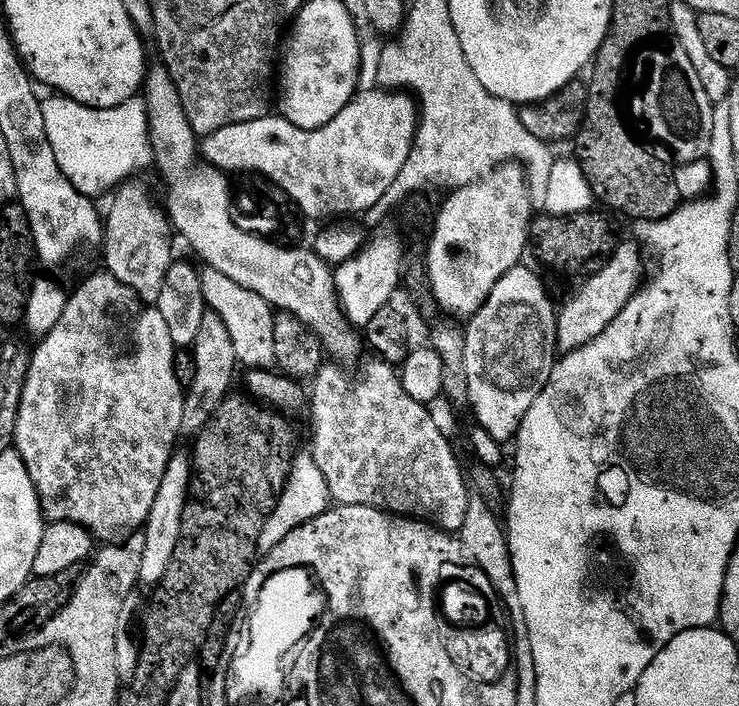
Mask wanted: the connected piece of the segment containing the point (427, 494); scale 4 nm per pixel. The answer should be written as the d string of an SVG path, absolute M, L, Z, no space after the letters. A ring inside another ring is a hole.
M372 358L372 361L357 376L351 376L344 368L347 367L336 362L325 362L321 364L310 384L310 411L312 410L312 448L310 448L310 454L314 458L318 470L322 470L322 478L326 478L329 497L336 504L370 506L381 509L388 514L425 521L449 534L455 533L462 526L462 518L466 515L470 490L466 485L466 476L462 471L462 466L460 470L456 456L452 453L447 438L444 437L443 430L436 425L435 418L428 413L429 409L425 405L419 404L414 398L410 398L410 394L406 394L406 390L402 390L397 369L382 359Z

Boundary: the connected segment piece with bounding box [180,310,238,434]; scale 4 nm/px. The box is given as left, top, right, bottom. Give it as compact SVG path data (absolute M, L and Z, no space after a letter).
M206 310L202 314L201 326L197 337L190 345L192 364L196 369L192 372L192 381L187 381L184 392L184 409L182 410L181 433L195 433L207 423L209 416L219 406L221 400L229 395L228 387L232 384L232 371L238 368L234 354L234 346L230 342L230 334L218 313Z

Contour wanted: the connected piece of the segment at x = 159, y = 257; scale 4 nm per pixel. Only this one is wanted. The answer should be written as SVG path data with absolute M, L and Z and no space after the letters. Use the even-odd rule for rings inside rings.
M129 178L119 185L111 193L112 205L102 216L102 249L104 248L103 267L118 282L130 286L137 296L145 302L154 302L158 298L159 291L162 290L163 279L166 278L167 268L174 261L172 255L172 240L168 237L170 233L170 221L163 211L160 212L154 205L148 201L148 196L144 193L142 185L136 181L136 178Z

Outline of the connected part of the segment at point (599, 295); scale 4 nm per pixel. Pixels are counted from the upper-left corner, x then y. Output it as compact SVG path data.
M617 243L616 251L604 262L604 267L598 272L591 273L564 300L564 305L556 308L556 346L561 353L574 350L578 346L592 340L620 311L637 291L640 280L640 256L632 244Z

